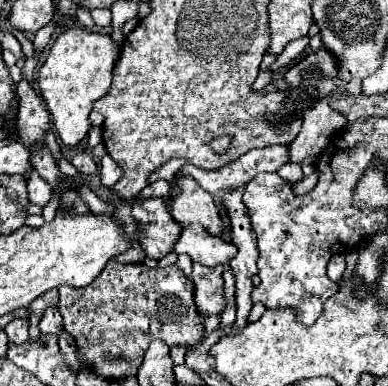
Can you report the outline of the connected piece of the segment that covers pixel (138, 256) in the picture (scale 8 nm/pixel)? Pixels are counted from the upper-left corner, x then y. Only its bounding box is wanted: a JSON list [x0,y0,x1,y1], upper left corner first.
[115,241,145,263]

